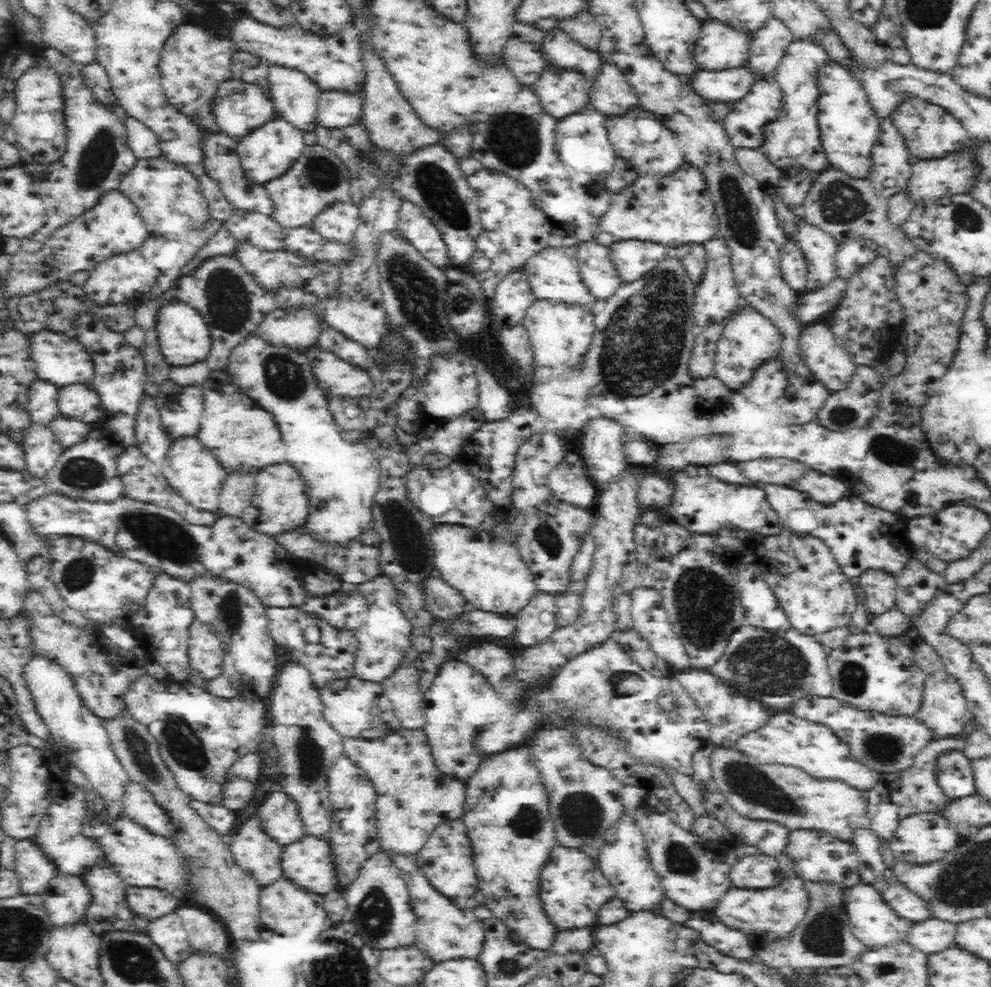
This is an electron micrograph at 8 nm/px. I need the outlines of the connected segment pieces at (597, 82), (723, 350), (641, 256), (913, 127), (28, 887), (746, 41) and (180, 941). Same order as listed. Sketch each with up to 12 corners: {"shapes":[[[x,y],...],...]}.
{"shapes":[[[605,62],[588,105],[608,117],[639,107],[628,76]],[[745,304],[722,324],[712,378],[744,394],[780,331]],[[660,242],[610,245],[620,278],[640,281],[670,256]],[[920,98],[891,117],[913,161],[947,157],[972,138]],[[35,837],[18,839],[14,863],[22,894],[42,895],[58,875]],[[706,20],[694,59],[702,70],[744,67],[752,32]],[[176,914],[154,918],[146,932],[172,962],[193,953]]]}

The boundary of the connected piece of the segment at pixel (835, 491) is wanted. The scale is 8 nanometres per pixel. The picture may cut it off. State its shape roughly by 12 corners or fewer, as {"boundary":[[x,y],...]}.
{"boundary":[[814,469],[789,486],[824,504],[848,494],[842,481]]}

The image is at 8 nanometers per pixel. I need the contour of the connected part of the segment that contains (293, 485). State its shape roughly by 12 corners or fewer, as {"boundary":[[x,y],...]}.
{"boundary":[[290,463],[256,473],[241,520],[270,537],[302,527],[307,484]]}

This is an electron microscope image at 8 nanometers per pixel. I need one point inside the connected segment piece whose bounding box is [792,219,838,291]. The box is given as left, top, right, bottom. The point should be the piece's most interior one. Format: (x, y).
(819, 247)

